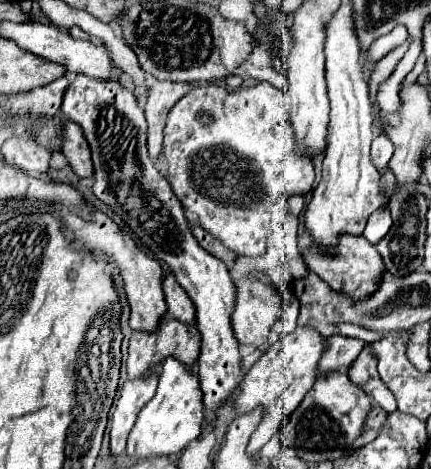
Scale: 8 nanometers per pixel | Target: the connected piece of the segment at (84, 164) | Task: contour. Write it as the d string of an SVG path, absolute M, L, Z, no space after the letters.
M66 120L66 144L62 146L64 156L68 158L68 164L74 168L74 172L82 178L94 176L94 166L90 158L90 146L82 134L82 128L78 124Z

